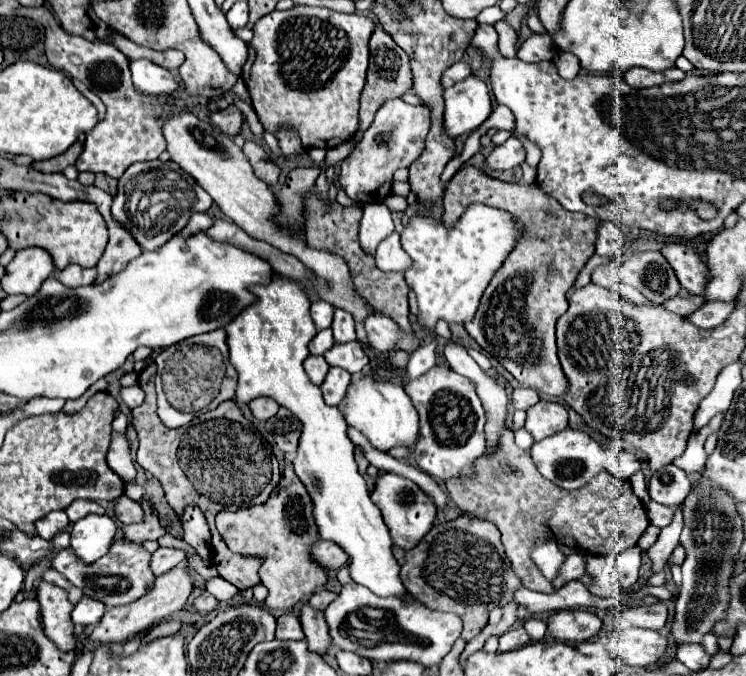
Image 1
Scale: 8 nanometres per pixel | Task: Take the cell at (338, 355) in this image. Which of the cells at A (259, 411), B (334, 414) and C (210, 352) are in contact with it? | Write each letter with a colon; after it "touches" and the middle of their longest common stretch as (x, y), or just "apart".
A: apart
B: apart
C: apart

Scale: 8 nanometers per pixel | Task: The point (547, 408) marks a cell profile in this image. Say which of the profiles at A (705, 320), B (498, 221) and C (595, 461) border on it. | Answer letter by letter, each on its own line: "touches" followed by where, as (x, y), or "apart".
A: apart
B: apart
C: touches (551, 435)

